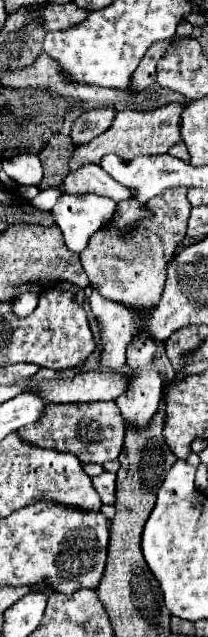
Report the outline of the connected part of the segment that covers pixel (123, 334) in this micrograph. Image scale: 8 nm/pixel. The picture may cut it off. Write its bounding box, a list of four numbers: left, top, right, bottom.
[90,285,140,371]

